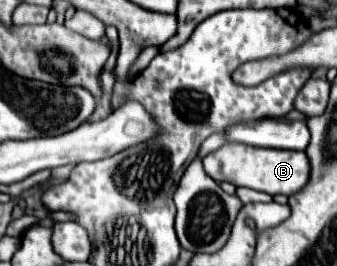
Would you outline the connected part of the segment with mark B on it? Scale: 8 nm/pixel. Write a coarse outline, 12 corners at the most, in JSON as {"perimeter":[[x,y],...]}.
{"perimeter":[[225,143],[203,157],[217,183],[293,195],[305,151]]}

